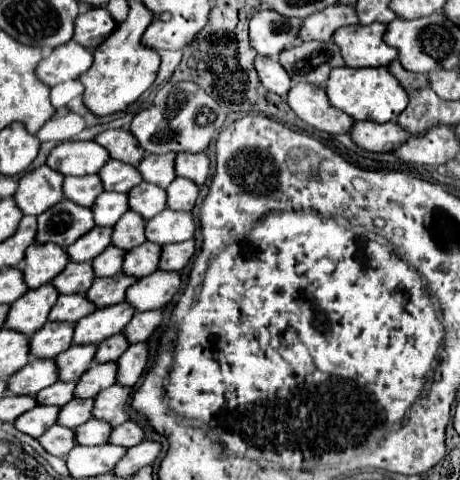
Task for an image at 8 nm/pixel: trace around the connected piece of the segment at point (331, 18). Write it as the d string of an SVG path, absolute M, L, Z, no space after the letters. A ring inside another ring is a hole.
M336 3L320 13L312 13L304 21L304 29L300 29L300 39L302 41L328 41L332 39L336 29L344 25L354 25L354 23L358 23L356 7Z

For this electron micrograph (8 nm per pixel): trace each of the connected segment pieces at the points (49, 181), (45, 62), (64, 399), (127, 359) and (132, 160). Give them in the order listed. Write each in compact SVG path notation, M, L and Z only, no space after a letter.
M42 165L20 177L14 199L24 215L38 217L46 209L54 207L58 201L64 199L62 183L64 183L64 175L60 175L60 171Z
M68 41L68 45L54 49L48 57L44 57L38 63L36 77L48 87L54 87L58 83L78 79L82 73L88 71L90 65L92 65L92 51L84 49L82 45L76 45L74 41Z
M58 381L56 385L50 385L48 389L42 389L40 393L36 393L36 399L40 405L64 407L68 401L74 399L74 389L76 389L76 383Z
M148 343L130 345L128 351L122 355L122 359L118 359L118 365L120 365L120 377L116 377L118 383L128 387L136 385L136 381L148 367L148 357L150 357Z
M106 129L94 141L100 143L112 159L124 161L128 165L138 165L146 155L146 151L138 145L136 137L126 129Z

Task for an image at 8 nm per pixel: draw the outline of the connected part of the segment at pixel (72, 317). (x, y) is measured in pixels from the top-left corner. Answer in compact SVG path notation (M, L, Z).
M60 295L58 303L54 305L54 309L48 315L48 319L50 321L70 321L70 323L76 323L84 315L92 313L94 309L96 309L96 305L92 305L92 301L88 301L86 295Z

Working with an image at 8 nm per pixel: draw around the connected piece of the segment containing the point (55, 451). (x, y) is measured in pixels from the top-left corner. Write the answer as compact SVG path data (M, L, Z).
M56 423L42 437L38 437L38 441L42 443L42 447L48 453L52 453L56 457L66 457L72 451L72 447L76 445L76 433L74 433L74 429L68 429L64 425Z

